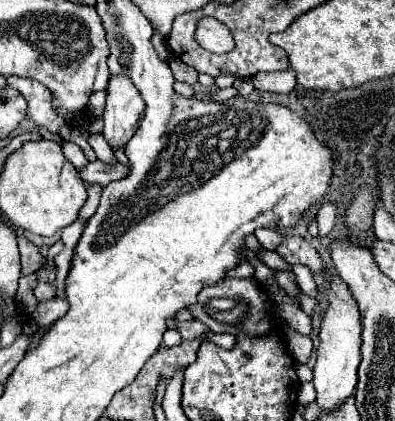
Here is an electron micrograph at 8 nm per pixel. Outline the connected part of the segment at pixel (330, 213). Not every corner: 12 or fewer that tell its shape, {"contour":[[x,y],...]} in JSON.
{"contour":[[323,201],[317,213],[321,235],[329,235],[337,221],[337,203]]}

